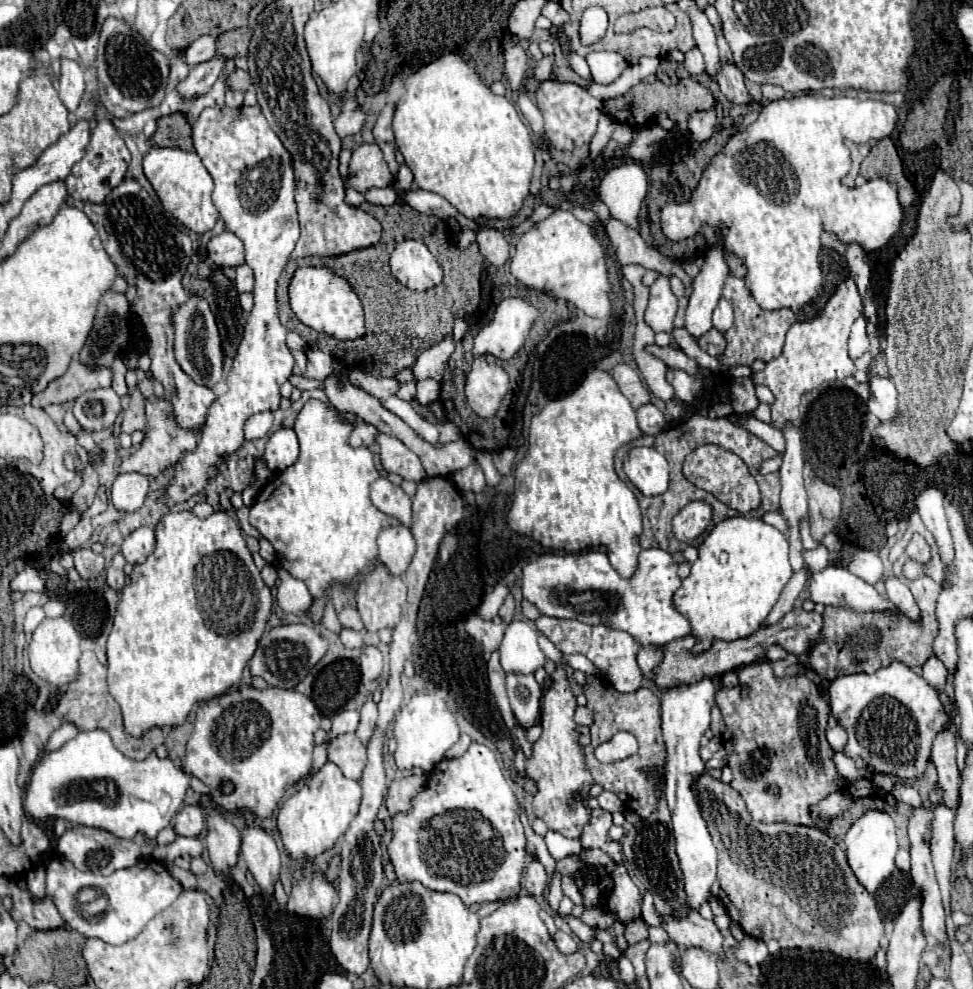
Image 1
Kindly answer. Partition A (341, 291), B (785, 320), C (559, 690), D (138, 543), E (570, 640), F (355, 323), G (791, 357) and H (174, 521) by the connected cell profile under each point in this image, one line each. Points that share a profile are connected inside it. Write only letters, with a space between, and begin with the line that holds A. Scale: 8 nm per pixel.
A F
B
C
D
E
G
H

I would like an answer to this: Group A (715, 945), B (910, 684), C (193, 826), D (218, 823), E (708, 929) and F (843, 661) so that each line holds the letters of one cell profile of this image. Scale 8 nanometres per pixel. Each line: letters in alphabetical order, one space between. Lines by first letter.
A E
B
C
D
F

